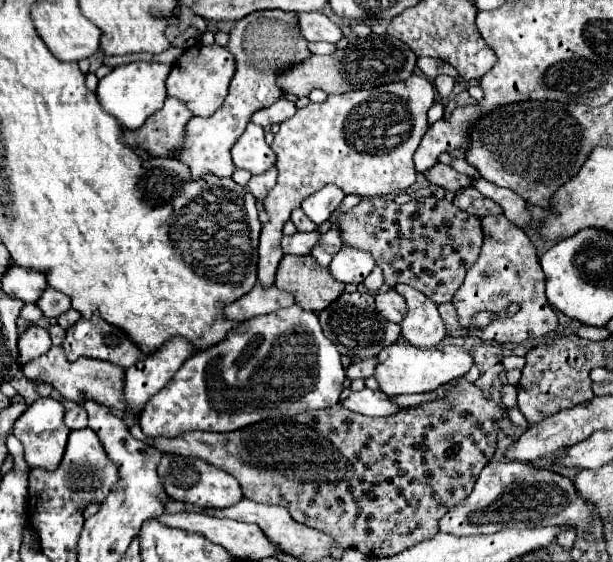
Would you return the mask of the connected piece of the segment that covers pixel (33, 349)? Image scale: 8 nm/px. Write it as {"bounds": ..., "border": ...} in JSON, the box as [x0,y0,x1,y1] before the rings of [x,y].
{"bounds":[19,325,51,363],"border":[[[33,325],[19,335],[19,363],[27,363],[37,355],[43,355],[51,349],[51,335],[45,327]]]}

